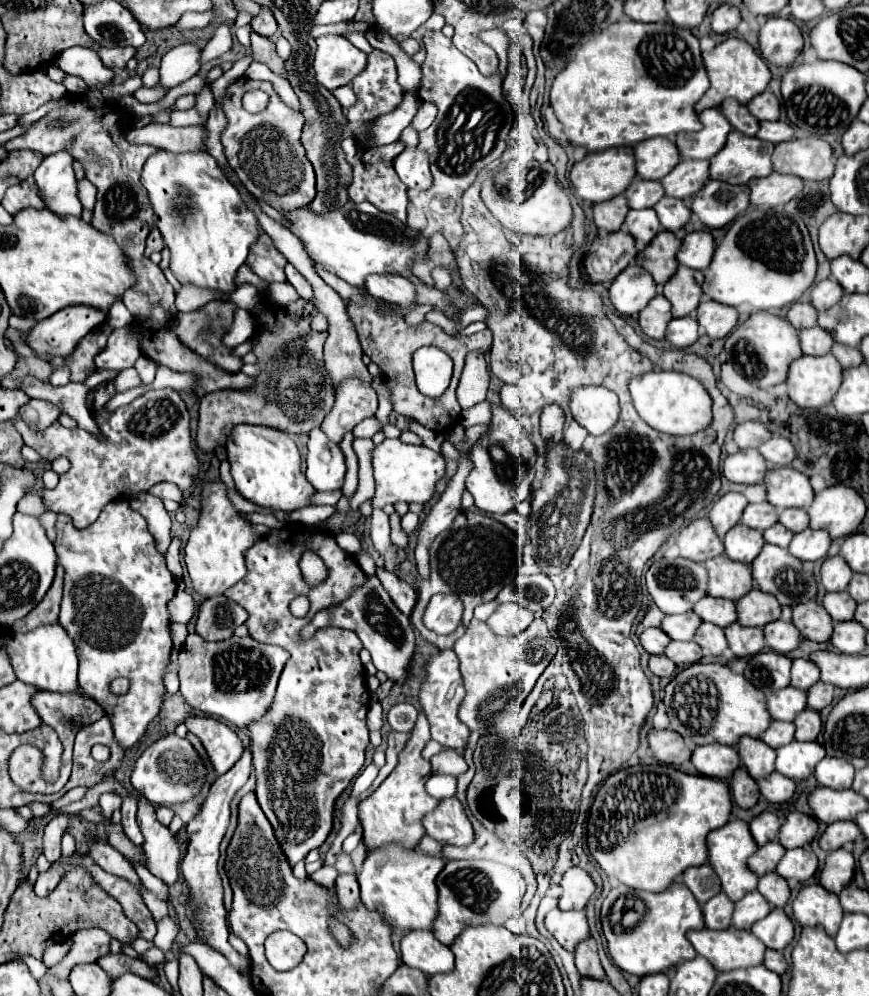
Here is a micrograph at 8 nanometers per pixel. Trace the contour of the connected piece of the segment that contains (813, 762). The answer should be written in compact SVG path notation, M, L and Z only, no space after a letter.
M792 741L784 747L780 747L776 759L776 771L794 779L796 783L810 777L814 773L814 767L826 757L826 751L820 743L800 743Z

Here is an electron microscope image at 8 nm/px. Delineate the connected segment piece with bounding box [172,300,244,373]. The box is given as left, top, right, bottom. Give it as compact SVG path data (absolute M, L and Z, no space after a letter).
M211 301L203 307L200 307L200 309L196 309L196 311L178 313L178 315L172 319L172 325L174 325L172 329L174 329L178 341L180 341L184 347L188 347L190 351L198 353L200 357L204 357L206 361L218 365L220 369L224 369L224 371L228 371L228 373L238 373L238 371L242 369L244 361L242 361L242 357L236 357L236 355L232 357L232 349L226 347L224 341L222 341L226 329L228 329L234 321L234 311L236 311L236 303L232 303L232 301Z

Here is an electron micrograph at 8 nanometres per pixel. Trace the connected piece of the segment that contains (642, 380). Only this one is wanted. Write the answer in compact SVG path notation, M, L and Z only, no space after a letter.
M654 369L630 381L630 395L638 415L666 435L694 435L712 423L712 397L702 383L686 373Z

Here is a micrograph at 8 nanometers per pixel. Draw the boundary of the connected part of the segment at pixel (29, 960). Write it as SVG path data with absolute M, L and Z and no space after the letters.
M24 957L22 961L30 967L30 971L32 971L32 975L34 975L36 979L42 979L42 977L48 973L48 969L44 967L44 963L42 963L42 961L36 961L34 957Z

